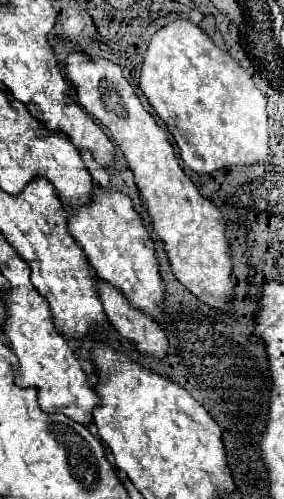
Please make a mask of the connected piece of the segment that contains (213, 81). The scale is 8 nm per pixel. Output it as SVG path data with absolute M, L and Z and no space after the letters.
M178 19L172 25L158 31L148 51L144 53L140 89L148 97L166 129L172 133L180 147L180 157L194 173L212 173L232 165L260 165L268 161L268 121L266 121L266 97L256 89L252 77L232 59L228 51L220 51L212 39L194 23Z

